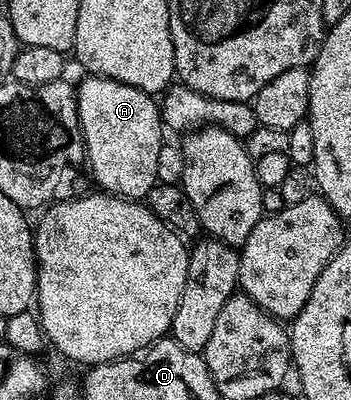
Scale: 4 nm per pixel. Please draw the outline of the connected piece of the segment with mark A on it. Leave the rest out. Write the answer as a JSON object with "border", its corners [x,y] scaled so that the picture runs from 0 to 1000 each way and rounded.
{"border":[[[242,190],[231,215],[217,218],[219,268],[225,270],[225,310],[231,338],[242,353],[242,405],[279,455],[285,473],[305,485],[330,485],[359,500],[410,498],[430,470],[450,463],[447,413],[459,405],[459,270],[439,238],[407,230],[396,220],[373,220],[348,205],[313,195]]]}

